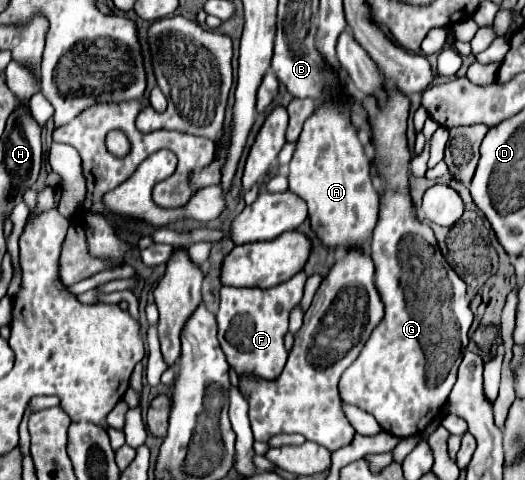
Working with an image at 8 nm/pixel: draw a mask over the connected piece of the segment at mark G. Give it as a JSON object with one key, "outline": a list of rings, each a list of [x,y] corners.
{"outline":[[[385,80],[387,94],[383,106],[375,96],[363,98],[363,108],[367,110],[367,120],[371,128],[371,144],[375,146],[373,168],[381,180],[379,192],[379,220],[371,238],[371,258],[375,264],[375,286],[385,304],[385,316],[371,332],[357,360],[343,372],[339,380],[339,394],[345,402],[355,404],[357,408],[375,416],[383,432],[389,432],[397,438],[421,434],[431,420],[435,420],[455,384],[457,366],[461,364],[461,354],[467,348],[467,332],[473,322],[469,310],[469,300],[465,296],[465,282],[449,268],[445,256],[437,246],[437,240],[431,228],[415,218],[415,206],[409,194],[409,162],[411,152],[407,148],[407,118],[409,118],[409,98]]]}

